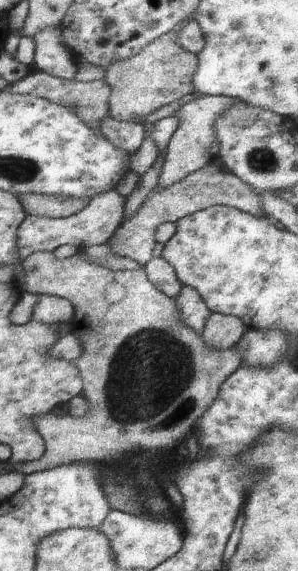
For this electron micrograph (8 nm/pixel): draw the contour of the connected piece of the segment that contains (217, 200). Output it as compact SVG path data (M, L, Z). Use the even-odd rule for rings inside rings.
M218 157L194 173L185 175L178 183L154 192L151 197L149 193L132 217L123 217L107 244L111 247L112 253L133 259L142 266L152 259L153 247L156 245L155 231L163 223L176 223L184 216L215 205L232 206L241 212L265 217L265 211L261 210L260 199L258 193L234 175Z

